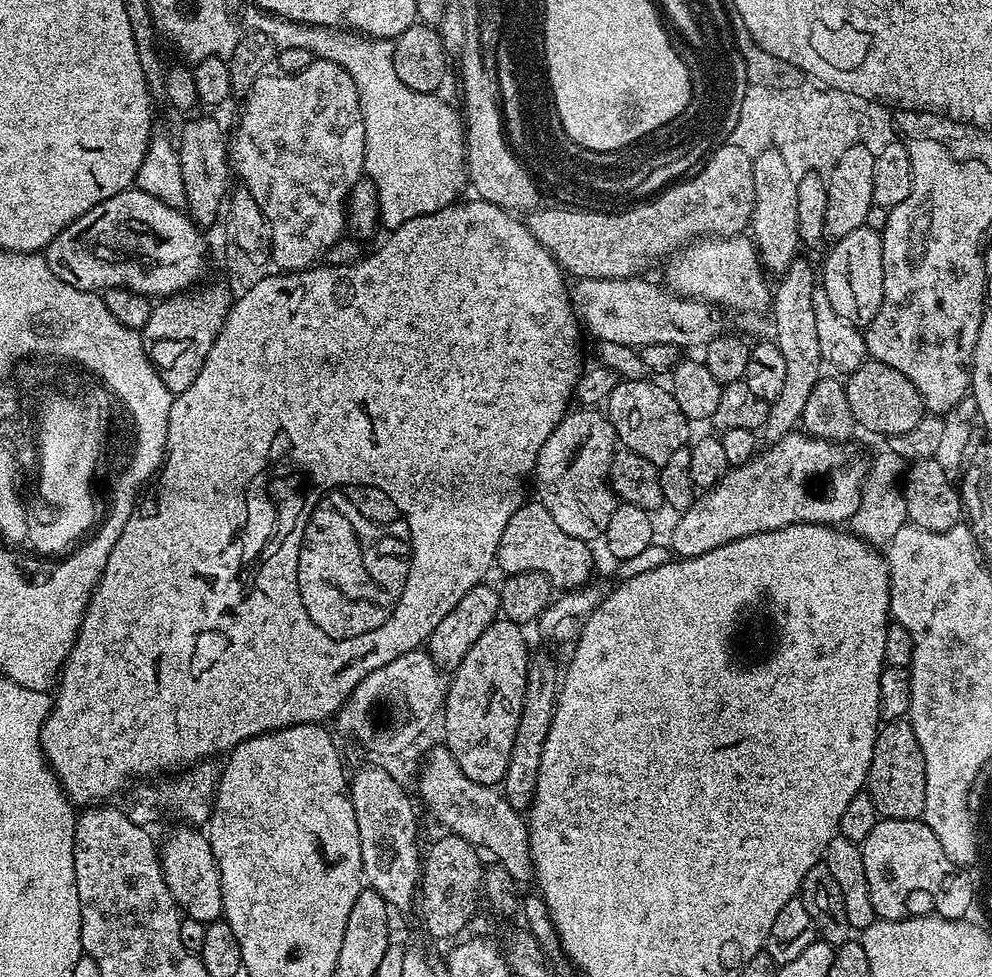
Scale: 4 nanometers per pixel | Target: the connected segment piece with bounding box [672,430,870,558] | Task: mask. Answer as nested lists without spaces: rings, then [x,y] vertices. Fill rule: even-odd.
[[[793,430],[778,442],[767,445],[763,450],[757,451],[750,462],[746,462],[737,468],[729,467],[728,473],[717,482],[715,488],[701,491],[697,495],[696,501],[690,506],[690,510],[679,513],[676,525],[672,528],[672,548],[677,557],[697,556],[698,554],[710,554],[710,550],[718,550],[718,546],[726,546],[726,542],[734,542],[738,538],[746,538],[750,534],[762,534],[770,530],[785,528],[791,524],[831,524],[840,526],[851,521],[853,514],[860,505],[860,495],[864,493],[864,482],[868,479],[868,469],[870,467],[869,457],[864,457],[864,452],[860,448],[855,448],[852,442],[837,442],[834,440],[816,440],[814,437],[805,434],[800,430]]]

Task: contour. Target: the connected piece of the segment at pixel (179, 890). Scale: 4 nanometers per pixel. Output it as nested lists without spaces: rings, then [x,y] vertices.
[[[192,826],[179,827],[169,834],[168,841],[159,849],[164,881],[166,886],[170,886],[170,894],[174,894],[176,904],[187,919],[201,920],[202,923],[209,925],[213,920],[221,919],[224,911],[222,882],[216,859],[203,831]]]

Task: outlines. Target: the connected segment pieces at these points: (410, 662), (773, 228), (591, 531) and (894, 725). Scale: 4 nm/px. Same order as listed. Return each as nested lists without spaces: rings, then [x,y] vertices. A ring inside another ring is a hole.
[[[417,650],[386,662],[378,670],[366,674],[334,717],[348,736],[353,736],[364,748],[380,756],[396,756],[404,752],[432,723],[437,723],[448,693],[449,677],[439,668],[427,651]]]
[[[768,146],[760,153],[757,160],[752,161],[754,170],[754,190],[756,201],[752,211],[750,239],[756,245],[767,271],[782,274],[793,260],[797,259],[796,247],[801,247],[798,230],[798,204],[802,200],[801,185],[789,171],[782,154]],[[776,272],[776,273],[775,273]]]
[[[580,406],[569,411],[558,426],[546,438],[536,459],[535,499],[558,522],[566,534],[589,542],[599,541],[606,526],[610,526],[610,514],[614,514],[618,497],[608,482],[608,471],[618,451],[614,426],[603,411],[592,406]]]
[[[907,719],[890,720],[876,733],[874,758],[870,762],[866,791],[872,795],[877,813],[890,820],[919,820],[926,802],[926,766],[922,746],[914,738],[914,730]]]

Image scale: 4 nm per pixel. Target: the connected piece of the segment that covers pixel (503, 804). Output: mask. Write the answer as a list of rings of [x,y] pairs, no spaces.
[[[440,746],[430,758],[430,762],[427,764],[426,768],[422,772],[422,776],[420,778],[420,782],[418,784],[418,788],[420,790],[420,796],[428,808],[429,812],[446,828],[447,831],[451,835],[456,835],[458,837],[466,838],[470,843],[477,843],[478,846],[483,850],[485,853],[488,853],[492,856],[497,856],[498,858],[504,859],[504,864],[508,866],[508,869],[511,869],[514,876],[520,877],[522,880],[525,880],[525,877],[529,875],[529,867],[528,867],[528,860],[532,856],[530,845],[528,843],[528,826],[525,820],[525,817],[521,815],[517,809],[514,809],[510,806],[510,802],[504,795],[502,795],[493,785],[491,784],[479,784],[478,782],[473,782],[470,778],[466,778],[466,774],[462,774],[461,768],[457,766],[457,763],[454,762],[452,756],[449,754],[447,747]]]

